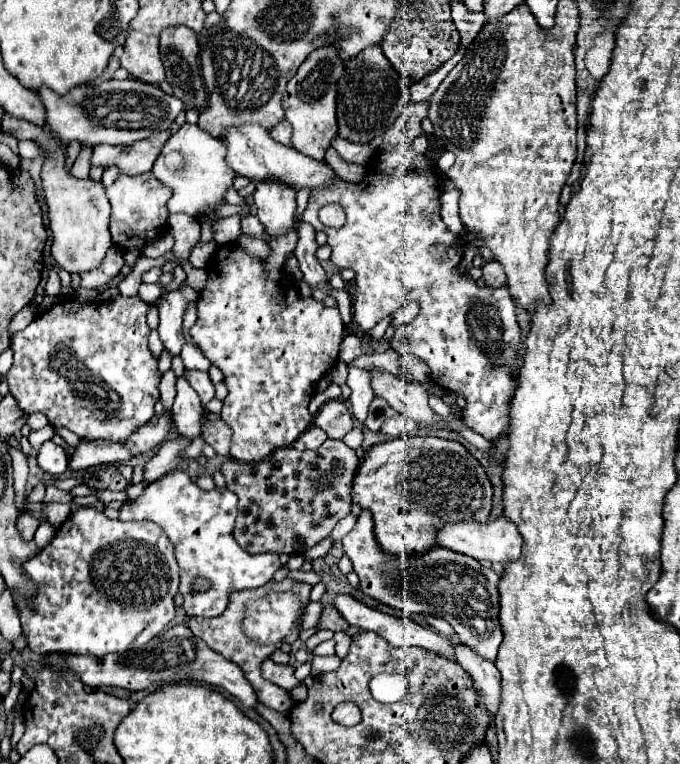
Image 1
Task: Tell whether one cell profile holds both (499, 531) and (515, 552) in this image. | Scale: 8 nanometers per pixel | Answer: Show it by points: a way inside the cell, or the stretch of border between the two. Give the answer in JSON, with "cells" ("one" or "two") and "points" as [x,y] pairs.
{"cells":"one","points":[[499,542]]}

